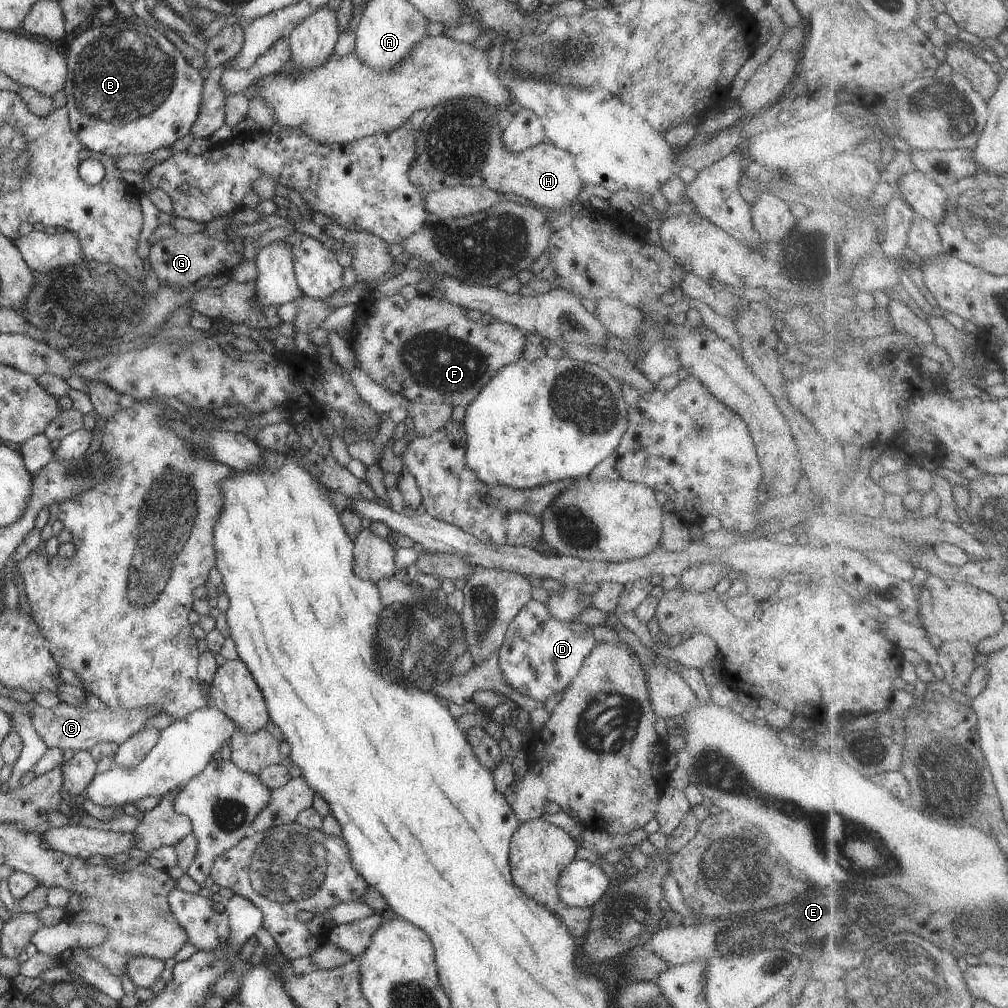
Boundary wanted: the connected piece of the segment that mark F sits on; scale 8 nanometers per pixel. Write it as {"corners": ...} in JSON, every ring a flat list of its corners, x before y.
{"corners":[[400,293,386,295,384,300,370,296,357,304,355,316,349,343,356,366,364,370,363,375,384,387,386,392,403,396,413,403,446,403,452,408,466,407,501,368,523,357,527,341,527,334,514,325,494,318,488,324,484,324,482,319,472,321,468,319,466,308,426,293,412,300,407,300]]}

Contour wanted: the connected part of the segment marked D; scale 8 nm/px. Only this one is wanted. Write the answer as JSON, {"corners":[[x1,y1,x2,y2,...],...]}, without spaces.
{"corners":[[532,599,507,626,498,650,500,670,504,680,516,692,544,703,549,696,562,692,572,682,596,643,590,626,559,621,548,612,546,604]]}

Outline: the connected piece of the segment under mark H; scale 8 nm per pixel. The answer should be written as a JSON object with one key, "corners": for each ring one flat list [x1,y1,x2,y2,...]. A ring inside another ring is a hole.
{"corners":[[478,97,453,98,428,110,420,130,415,131,416,156,410,165,410,182,423,195,427,195,430,191,439,191,458,185,486,187,510,197,519,197,534,202,536,206,545,206,554,210,562,210,562,212,570,211,570,202,576,200,584,187,573,156,550,142,538,143,532,148,517,153,509,151,503,140,498,138,500,126,494,122,490,124,490,118,492,118,490,114,492,110],[478,132,488,132,486,138,482,140,484,144,478,144]]}

